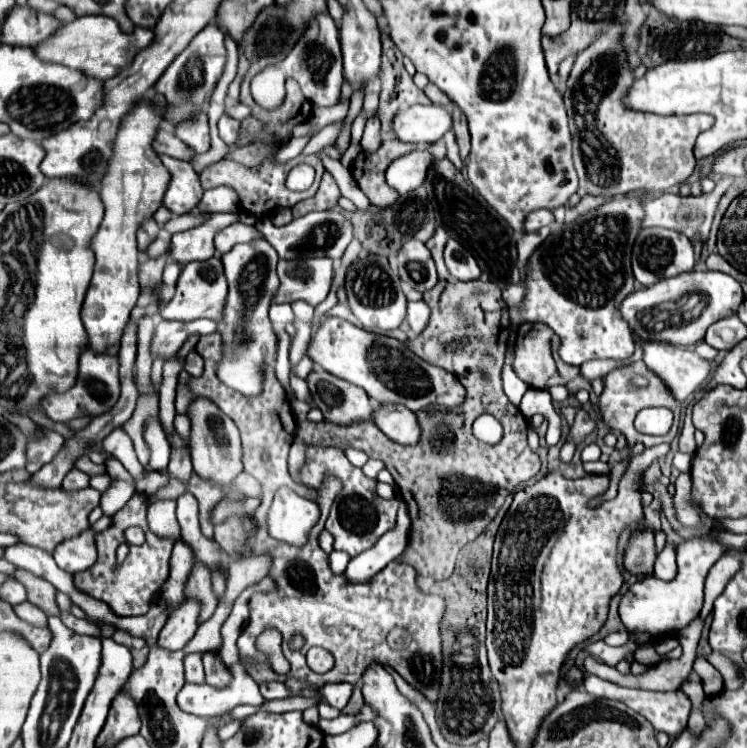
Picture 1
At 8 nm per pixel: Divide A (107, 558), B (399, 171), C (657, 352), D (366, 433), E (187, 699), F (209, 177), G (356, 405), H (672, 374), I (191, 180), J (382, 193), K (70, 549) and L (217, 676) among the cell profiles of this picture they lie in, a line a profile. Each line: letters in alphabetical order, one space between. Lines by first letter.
A
B
C H
D
E
F
G
I
J
K
L

